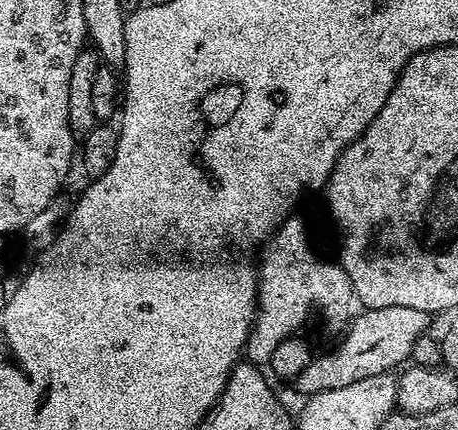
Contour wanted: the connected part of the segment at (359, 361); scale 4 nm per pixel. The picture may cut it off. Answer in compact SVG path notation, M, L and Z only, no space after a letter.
M387 306L362 311L361 315L348 325L346 332L349 333L346 334L341 349L338 352L325 352L322 356L321 353L314 355L303 374L297 376L295 387L302 392L302 397L308 398L316 392L351 386L351 382L359 382L363 378L392 373L406 363L404 360L409 355L414 355L417 340L430 331L429 320L430 313L411 310L411 306Z

